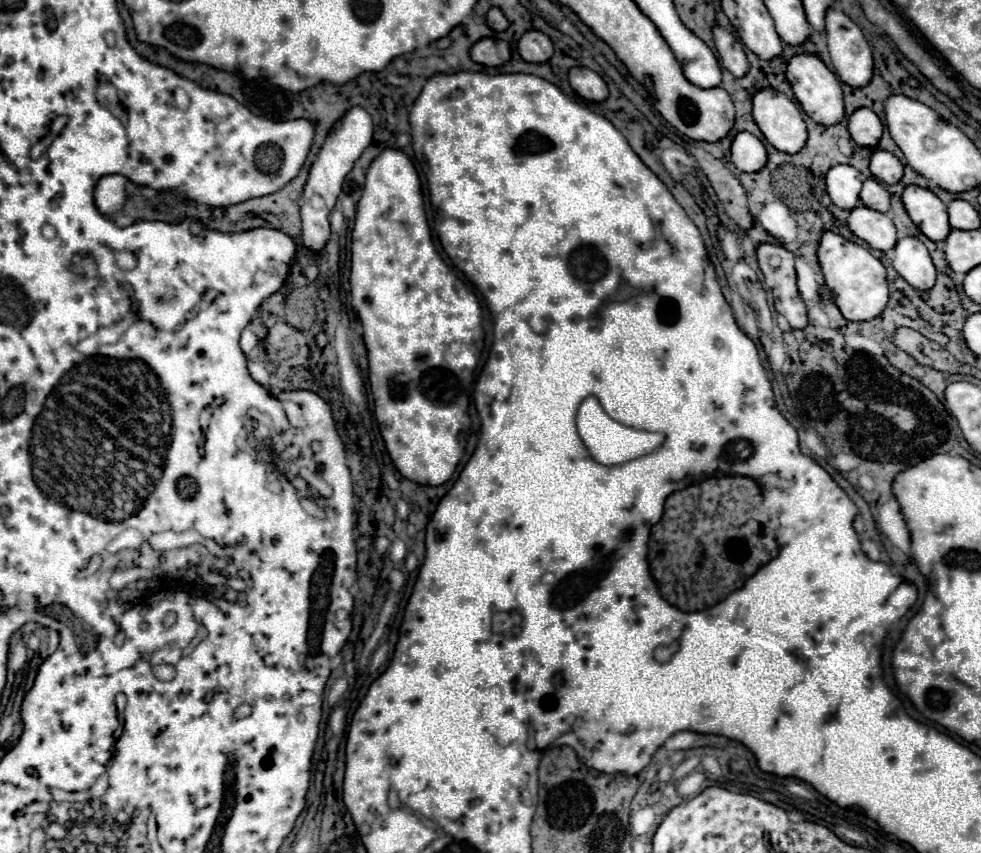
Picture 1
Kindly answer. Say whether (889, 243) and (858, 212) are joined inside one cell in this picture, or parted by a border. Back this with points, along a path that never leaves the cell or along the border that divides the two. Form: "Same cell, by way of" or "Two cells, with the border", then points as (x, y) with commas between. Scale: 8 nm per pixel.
Same cell, by way of (869, 233)

